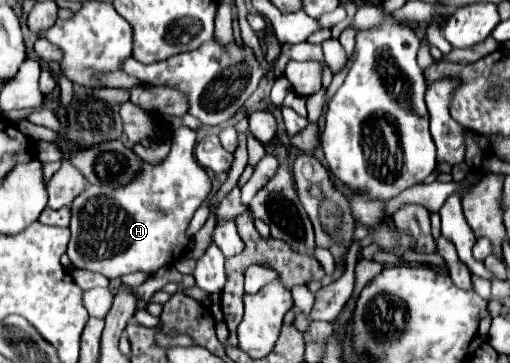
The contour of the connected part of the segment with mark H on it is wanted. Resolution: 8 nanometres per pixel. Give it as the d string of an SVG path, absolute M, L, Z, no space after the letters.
M179 128L173 132L173 146L165 160L159 164L143 162L135 178L119 188L109 186L87 186L81 196L77 196L71 204L71 240L67 248L67 256L75 268L99 272L107 278L119 278L123 274L131 272L145 272L155 274L163 266L171 266L177 262L191 242L187 236L187 226L195 214L195 210L201 206L203 200L211 194L211 180L203 166L195 160L195 140L197 134L189 128Z

